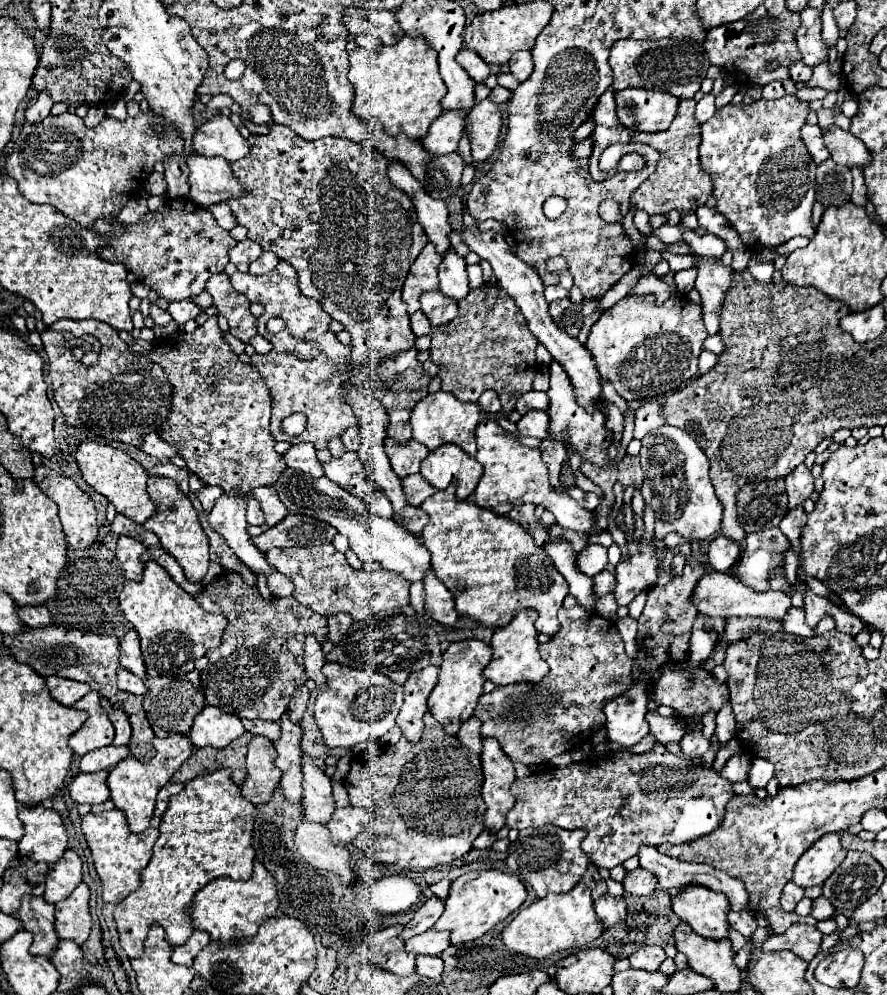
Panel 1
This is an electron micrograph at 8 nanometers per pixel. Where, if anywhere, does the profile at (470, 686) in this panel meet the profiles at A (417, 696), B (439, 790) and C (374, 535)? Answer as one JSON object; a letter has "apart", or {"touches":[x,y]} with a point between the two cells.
{"A":{"touches":[432,689]},"B":{"touches":[440,724]},"C":"apart"}

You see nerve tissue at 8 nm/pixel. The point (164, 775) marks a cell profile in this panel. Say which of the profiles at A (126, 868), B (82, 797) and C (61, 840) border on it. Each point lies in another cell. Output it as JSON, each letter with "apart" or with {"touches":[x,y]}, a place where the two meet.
{"A":{"touches":[127,822]},"B":{"touches":[108,785]},"C":"apart"}

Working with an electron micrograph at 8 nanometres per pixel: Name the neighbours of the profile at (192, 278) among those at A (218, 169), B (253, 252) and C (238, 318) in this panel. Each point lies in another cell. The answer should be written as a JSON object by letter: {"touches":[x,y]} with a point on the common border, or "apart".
{"A":{"touches":[195,202]},"B":{"touches":[230,249]},"C":{"touches":[210,277]}}

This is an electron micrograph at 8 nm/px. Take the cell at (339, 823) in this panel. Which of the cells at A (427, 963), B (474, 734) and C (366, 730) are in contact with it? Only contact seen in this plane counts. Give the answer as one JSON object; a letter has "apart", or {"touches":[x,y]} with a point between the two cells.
{"A":"apart","B":"apart","C":"apart"}

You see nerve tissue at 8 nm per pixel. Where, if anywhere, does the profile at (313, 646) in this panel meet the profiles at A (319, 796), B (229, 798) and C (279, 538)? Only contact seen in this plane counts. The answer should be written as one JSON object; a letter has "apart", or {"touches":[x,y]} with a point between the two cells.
{"A":"apart","B":"apart","C":"apart"}

